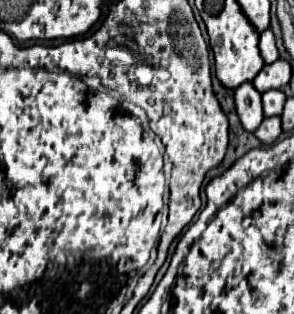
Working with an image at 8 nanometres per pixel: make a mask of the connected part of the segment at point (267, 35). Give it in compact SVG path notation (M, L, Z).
M270 28L260 34L260 54L262 54L264 64L272 64L274 60L278 60L278 48L276 48L274 34Z

